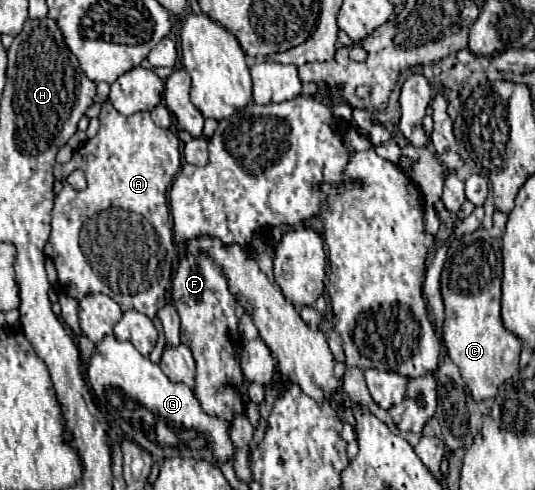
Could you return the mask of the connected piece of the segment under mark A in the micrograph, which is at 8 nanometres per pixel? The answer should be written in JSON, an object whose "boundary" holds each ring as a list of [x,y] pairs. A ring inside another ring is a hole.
{"boundary":[[[110,101],[102,103],[102,111],[98,115],[100,129],[98,133],[88,139],[80,149],[74,151],[72,159],[58,167],[58,179],[62,181],[62,191],[54,199],[52,209],[52,233],[50,233],[50,245],[52,245],[52,261],[56,265],[60,285],[66,295],[74,297],[76,301],[84,299],[84,295],[90,293],[104,293],[116,303],[120,303],[122,311],[136,309],[140,313],[146,313],[150,319],[158,313],[158,309],[164,305],[166,291],[134,291],[134,285],[130,291],[114,289],[108,279],[102,279],[96,275],[96,271],[86,261],[82,249],[80,249],[80,229],[86,219],[92,215],[108,209],[108,207],[120,207],[126,211],[134,211],[148,219],[158,235],[160,245],[174,245],[172,235],[172,219],[170,219],[170,207],[168,207],[168,189],[172,187],[174,175],[180,171],[180,139],[170,129],[156,127],[150,119],[148,111],[138,111],[132,115],[120,115]],[[72,171],[84,171],[86,175],[86,189],[76,191],[72,185],[68,185],[66,175]]]}

